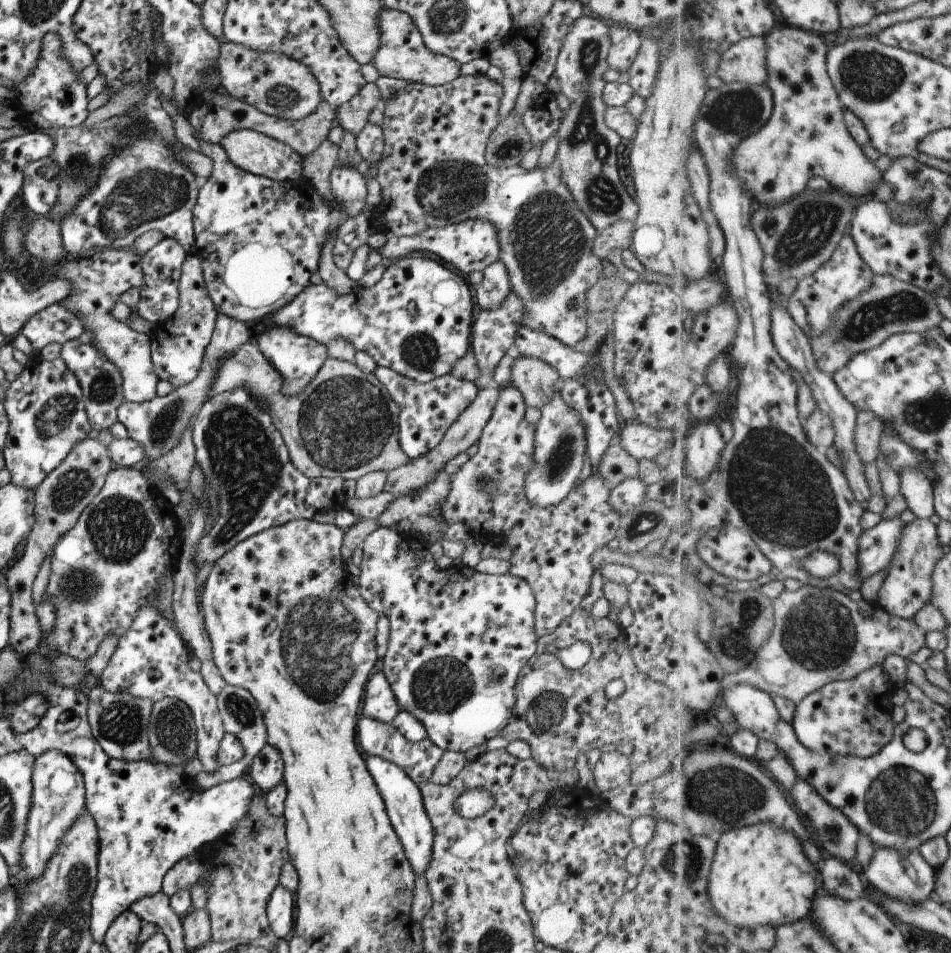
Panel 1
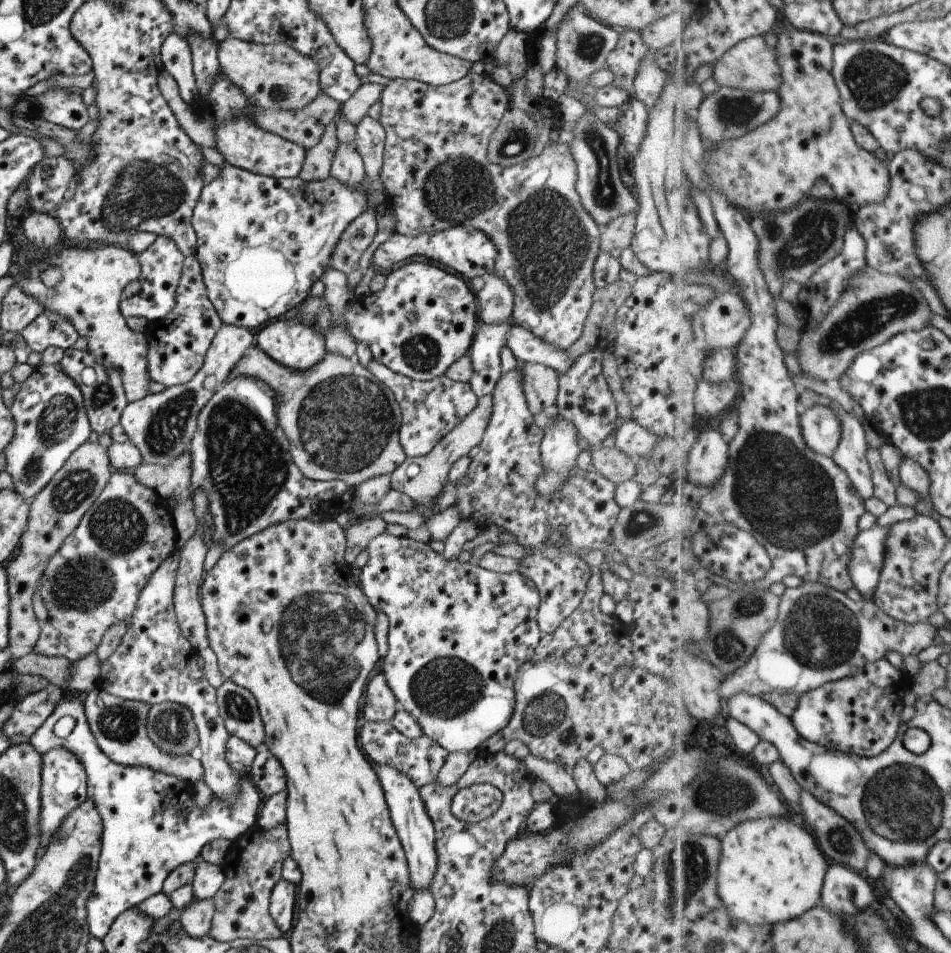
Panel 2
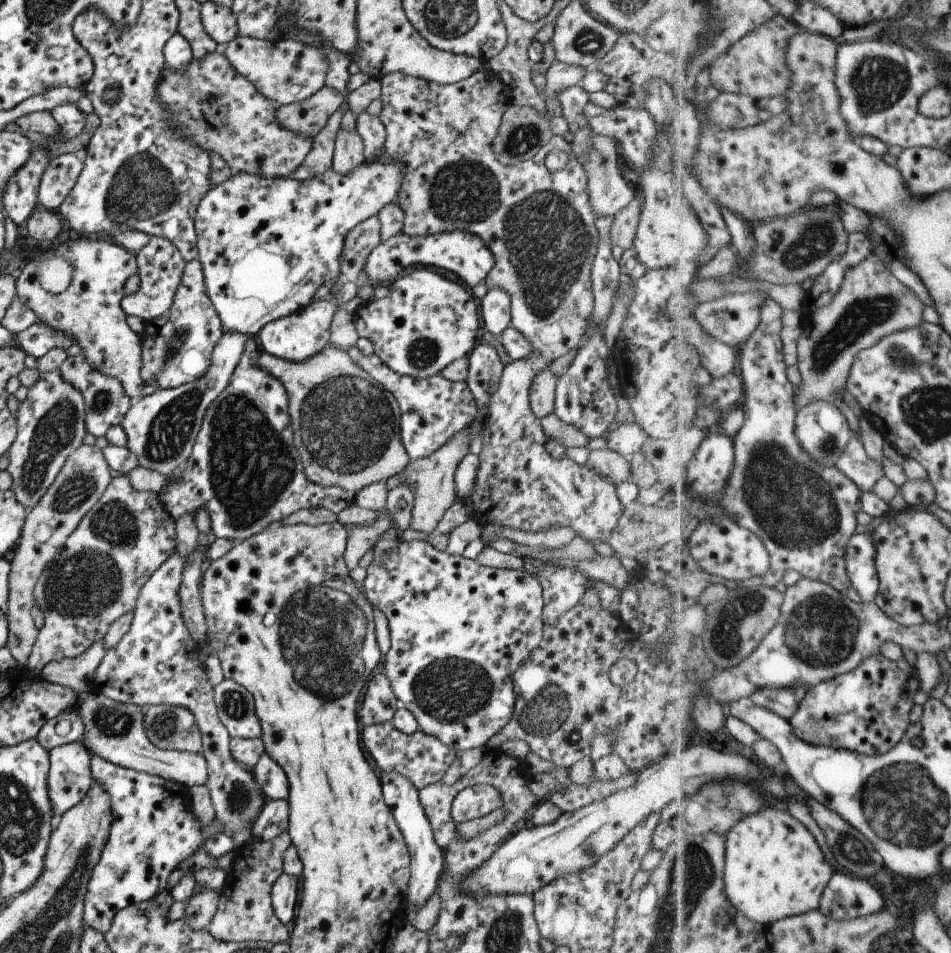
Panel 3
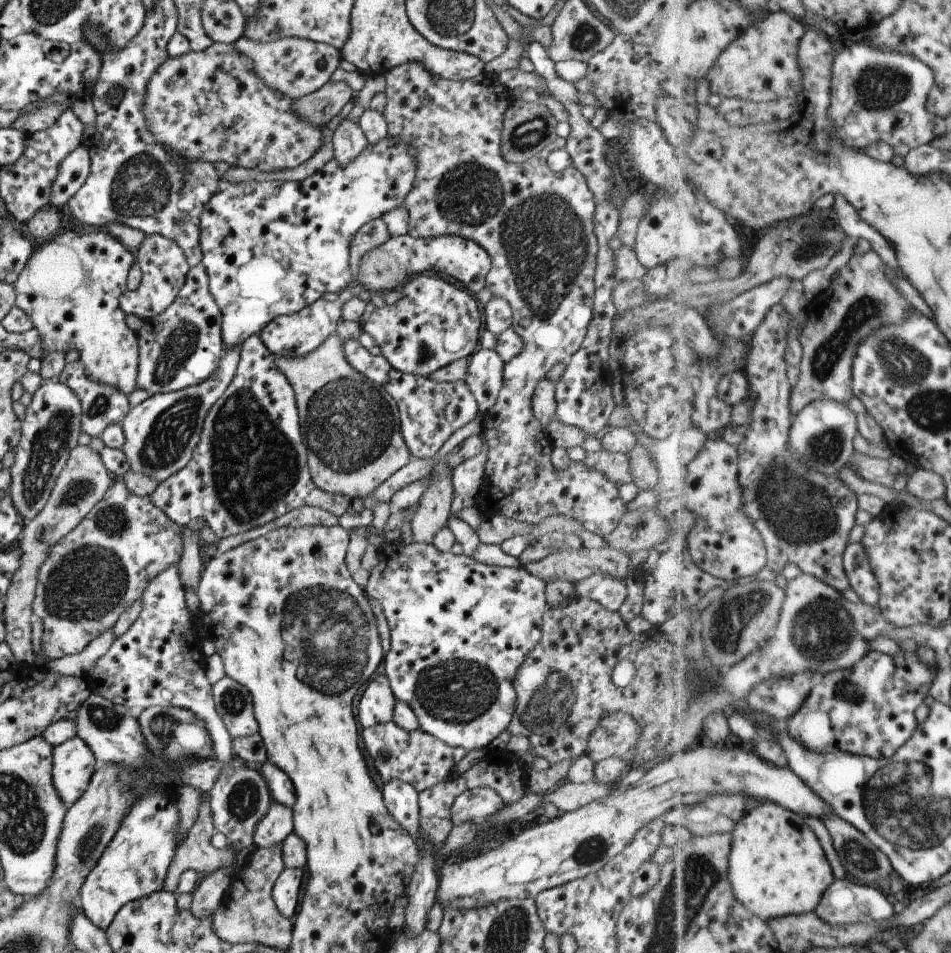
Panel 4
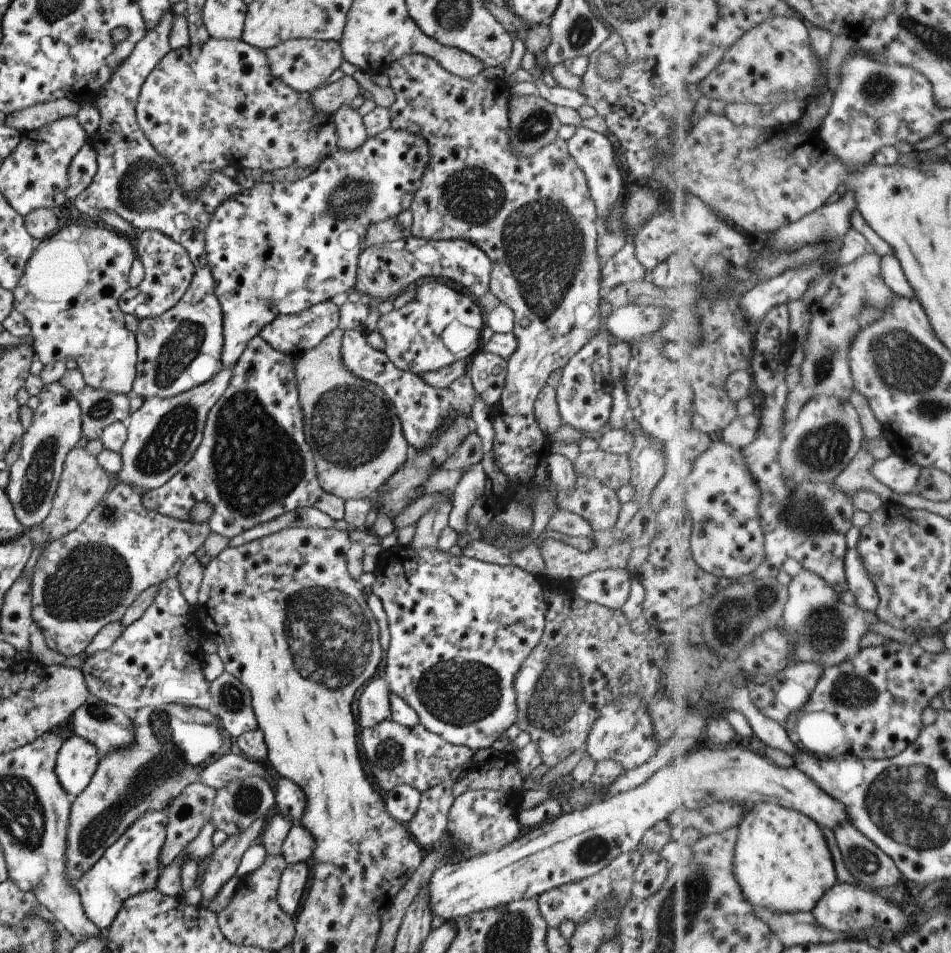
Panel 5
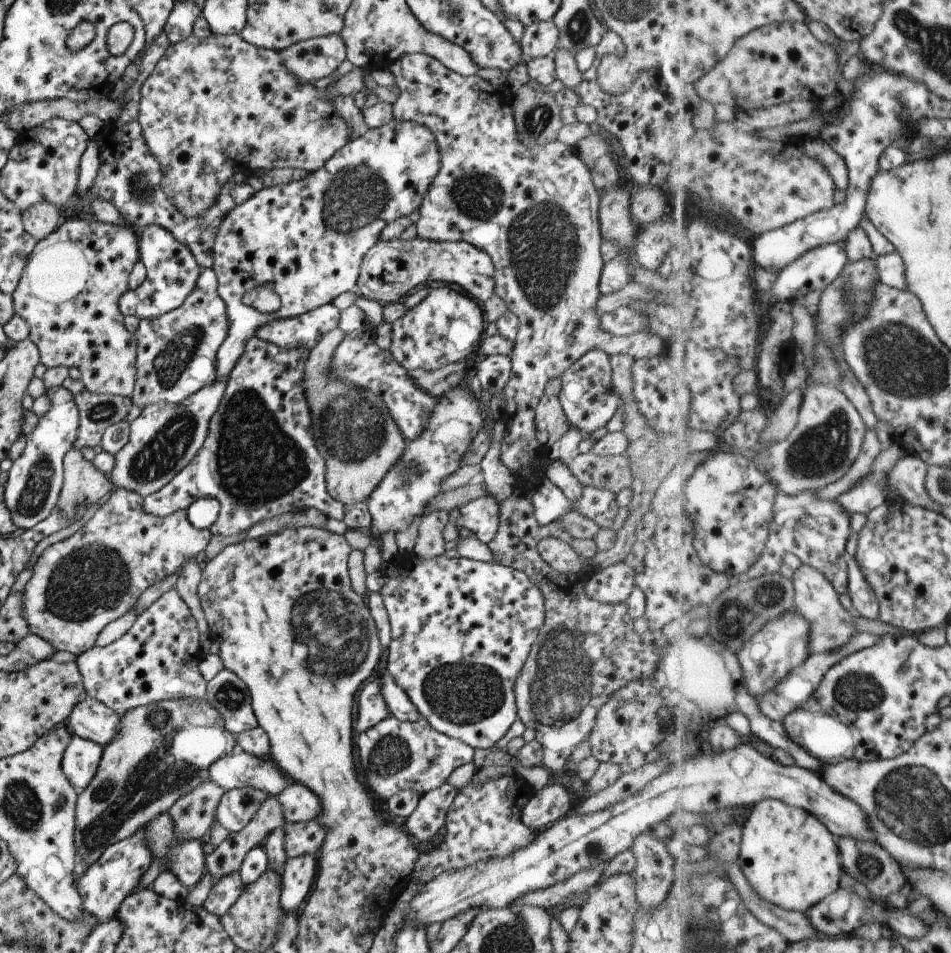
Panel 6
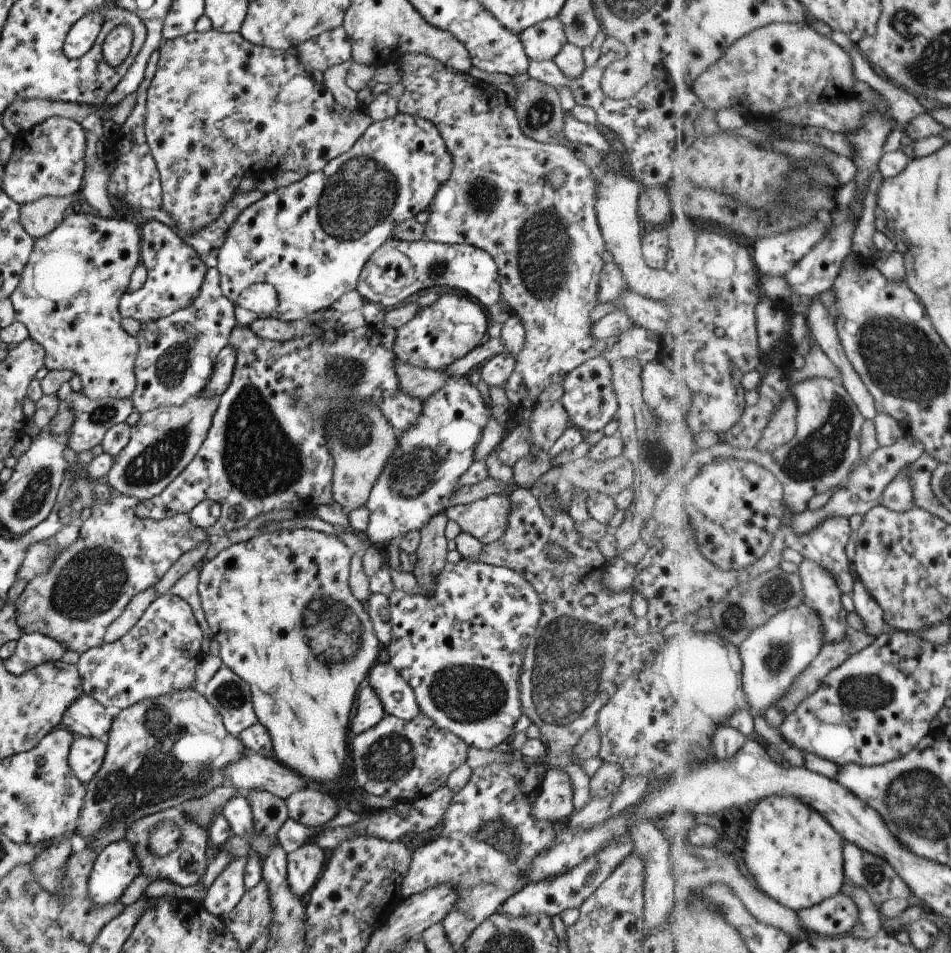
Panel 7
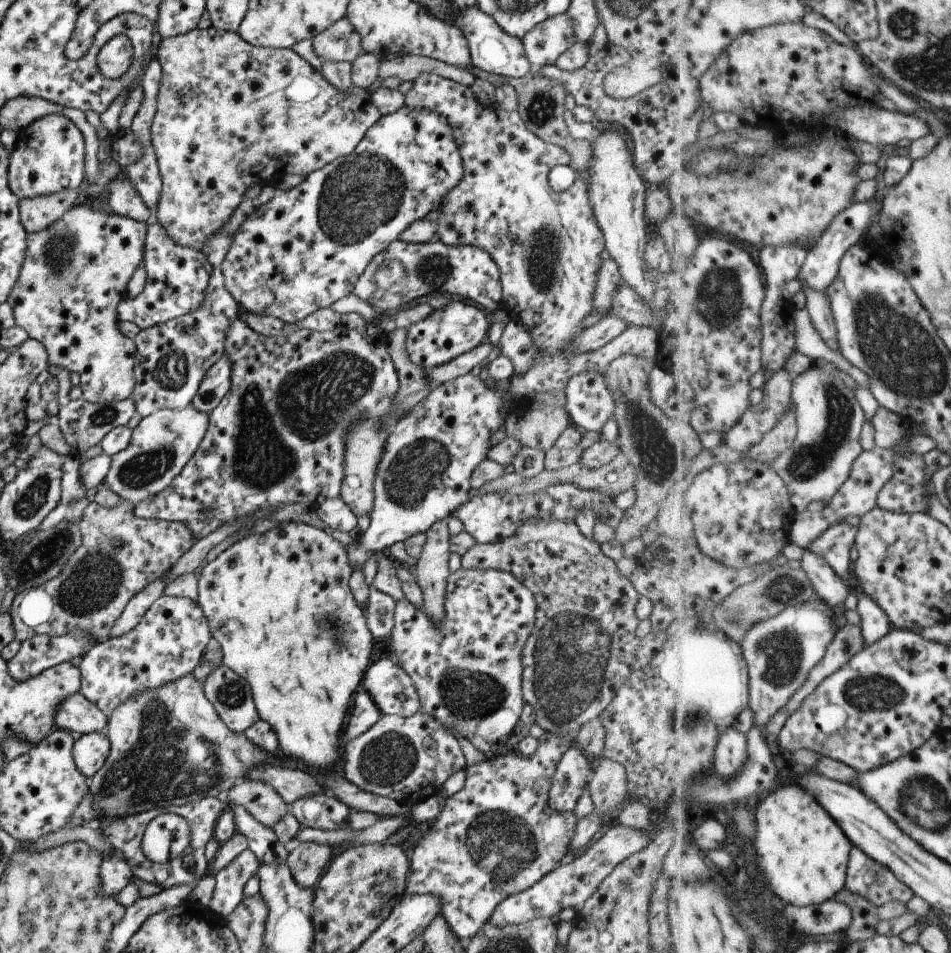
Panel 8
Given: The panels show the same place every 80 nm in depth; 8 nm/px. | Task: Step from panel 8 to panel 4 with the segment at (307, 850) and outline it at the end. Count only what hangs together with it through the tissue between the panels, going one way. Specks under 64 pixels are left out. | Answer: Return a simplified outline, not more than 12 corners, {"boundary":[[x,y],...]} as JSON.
{"boundary":[[284,868],[273,902],[285,918],[297,911],[303,869]]}

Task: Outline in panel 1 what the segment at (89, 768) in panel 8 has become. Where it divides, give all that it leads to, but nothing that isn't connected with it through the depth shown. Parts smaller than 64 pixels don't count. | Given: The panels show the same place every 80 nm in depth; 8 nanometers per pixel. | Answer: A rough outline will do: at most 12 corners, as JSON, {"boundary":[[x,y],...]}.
{"boundary":[[59,750],[34,757],[22,882],[42,875],[84,810],[79,769]]}

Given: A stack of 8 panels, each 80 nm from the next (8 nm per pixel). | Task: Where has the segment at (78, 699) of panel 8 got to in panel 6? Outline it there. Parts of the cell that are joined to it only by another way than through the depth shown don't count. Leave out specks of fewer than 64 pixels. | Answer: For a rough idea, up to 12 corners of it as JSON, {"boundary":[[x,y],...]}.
{"boundary":[[93,697],[68,714],[73,734],[103,748],[120,715]]}

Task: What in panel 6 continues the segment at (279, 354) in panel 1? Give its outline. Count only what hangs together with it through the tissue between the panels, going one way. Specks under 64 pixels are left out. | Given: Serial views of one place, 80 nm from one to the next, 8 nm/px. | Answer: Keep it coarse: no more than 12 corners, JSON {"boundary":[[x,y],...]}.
{"boundary":[[327,303],[298,317],[271,319],[254,335],[284,349],[310,350],[337,327]]}

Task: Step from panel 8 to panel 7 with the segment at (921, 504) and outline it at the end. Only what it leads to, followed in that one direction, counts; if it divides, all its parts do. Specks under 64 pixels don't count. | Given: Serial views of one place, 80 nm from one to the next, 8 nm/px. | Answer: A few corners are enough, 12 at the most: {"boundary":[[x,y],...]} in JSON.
{"boundary":[[911,465],[887,485],[882,504],[904,513],[917,507]]}

